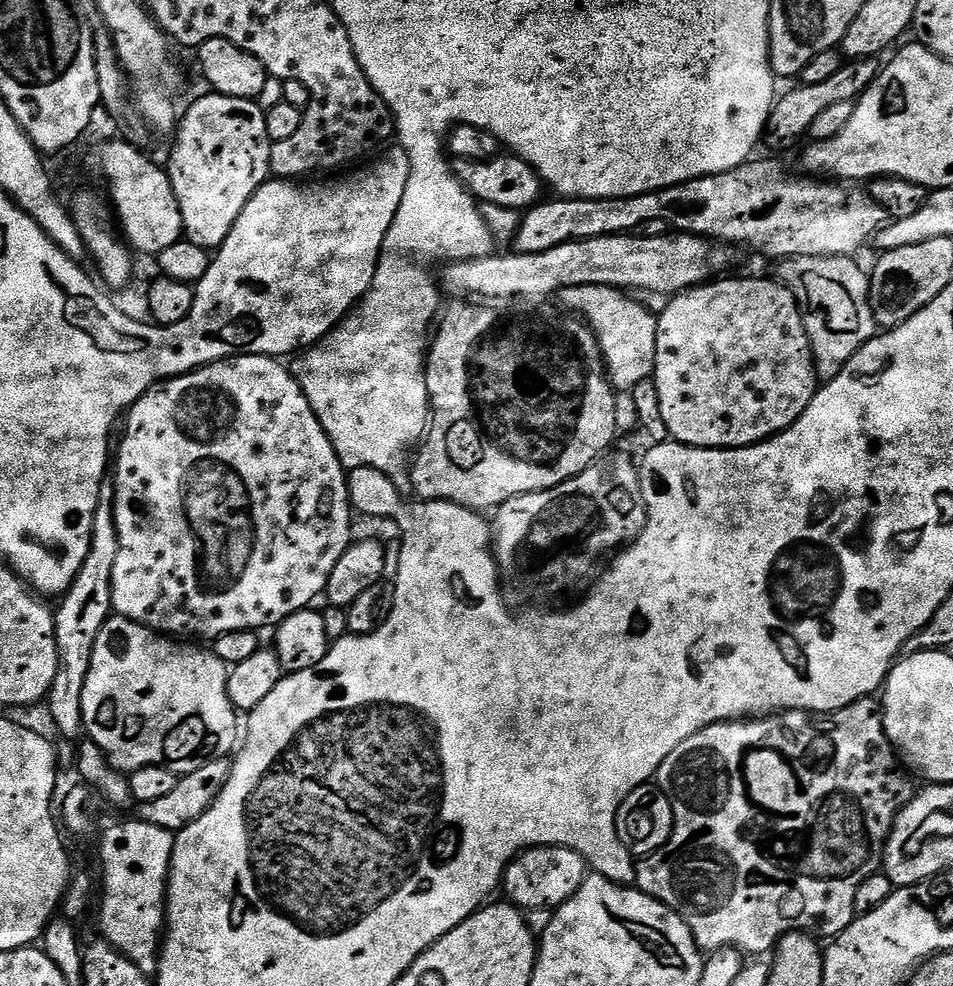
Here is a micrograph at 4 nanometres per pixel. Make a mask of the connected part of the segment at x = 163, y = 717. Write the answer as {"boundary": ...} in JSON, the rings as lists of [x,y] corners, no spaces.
{"boundary":[[[111,615],[106,626],[102,626],[102,634],[98,634],[98,642],[94,642],[94,654],[90,658],[90,674],[86,674],[86,686],[82,692],[82,714],[84,715],[84,731],[87,739],[93,740],[103,752],[108,755],[108,761],[119,768],[125,774],[137,772],[139,768],[148,766],[162,766],[175,772],[177,777],[188,776],[194,770],[202,770],[212,760],[222,760],[229,755],[232,747],[238,744],[238,732],[236,736],[236,719],[238,713],[233,708],[228,697],[228,673],[229,665],[223,664],[216,656],[215,651],[204,648],[195,648],[192,642],[177,642],[173,637],[159,632],[153,632],[151,628],[142,626],[133,620],[127,620],[125,616]]]}

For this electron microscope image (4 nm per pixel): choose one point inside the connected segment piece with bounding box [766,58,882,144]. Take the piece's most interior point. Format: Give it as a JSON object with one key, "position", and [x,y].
{"position":[793,114]}

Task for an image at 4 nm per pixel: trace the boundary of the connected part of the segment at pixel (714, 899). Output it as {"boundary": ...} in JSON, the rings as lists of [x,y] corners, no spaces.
{"boundary":[[[872,698],[839,708],[837,712],[780,710],[759,718],[711,724],[706,730],[694,734],[694,738],[686,738],[686,742],[682,742],[682,746],[678,746],[678,750],[674,750],[674,754],[670,754],[670,758],[666,758],[666,762],[662,762],[662,766],[656,771],[655,783],[666,794],[666,798],[670,798],[670,806],[674,810],[674,826],[670,838],[661,848],[654,850],[654,854],[641,856],[636,860],[635,887],[677,912],[686,926],[690,926],[690,934],[704,954],[723,948],[737,948],[742,954],[760,958],[763,957],[760,956],[763,952],[771,953],[789,934],[811,934],[816,938],[841,936],[858,915],[855,906],[858,888],[881,871],[884,847],[892,833],[894,822],[914,795],[914,787],[912,788],[907,775],[909,773],[902,767],[897,750],[887,738],[881,705]]]}

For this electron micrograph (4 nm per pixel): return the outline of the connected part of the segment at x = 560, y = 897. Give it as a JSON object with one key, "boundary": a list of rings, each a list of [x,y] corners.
{"boundary":[[[529,848],[528,851],[520,853],[504,872],[502,892],[505,892],[509,896],[505,897],[521,910],[534,908],[551,908],[555,910],[561,908],[570,898],[574,898],[574,894],[589,875],[588,863],[584,861],[582,854],[578,854],[574,850],[569,848]]]}

